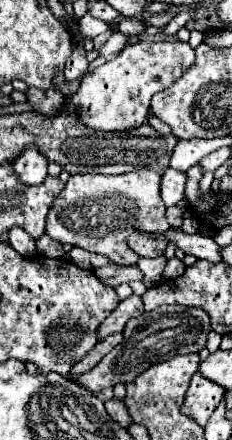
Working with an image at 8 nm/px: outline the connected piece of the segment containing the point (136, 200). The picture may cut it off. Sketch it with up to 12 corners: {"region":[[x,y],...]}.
{"region":[[155,171],[71,175],[45,233],[135,265],[127,231],[169,229]]}

